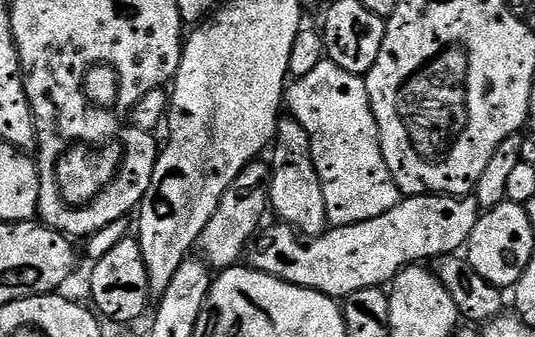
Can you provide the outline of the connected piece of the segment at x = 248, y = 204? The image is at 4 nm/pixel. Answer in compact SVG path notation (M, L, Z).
M254 161L248 163L235 177L233 184L223 193L221 204L211 213L211 221L203 229L199 240L199 251L204 262L208 263L214 272L228 271L242 262L253 234L257 235L262 230L265 222L265 211L270 210L269 206L269 176L271 167L268 162Z

